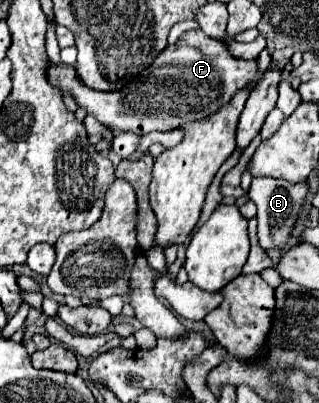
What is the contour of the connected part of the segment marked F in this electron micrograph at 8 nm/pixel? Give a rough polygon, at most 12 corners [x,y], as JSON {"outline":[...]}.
{"outline":[[188,31],[156,71],[120,91],[86,89],[50,63],[62,95],[114,131],[202,119],[254,81],[256,61]]}

